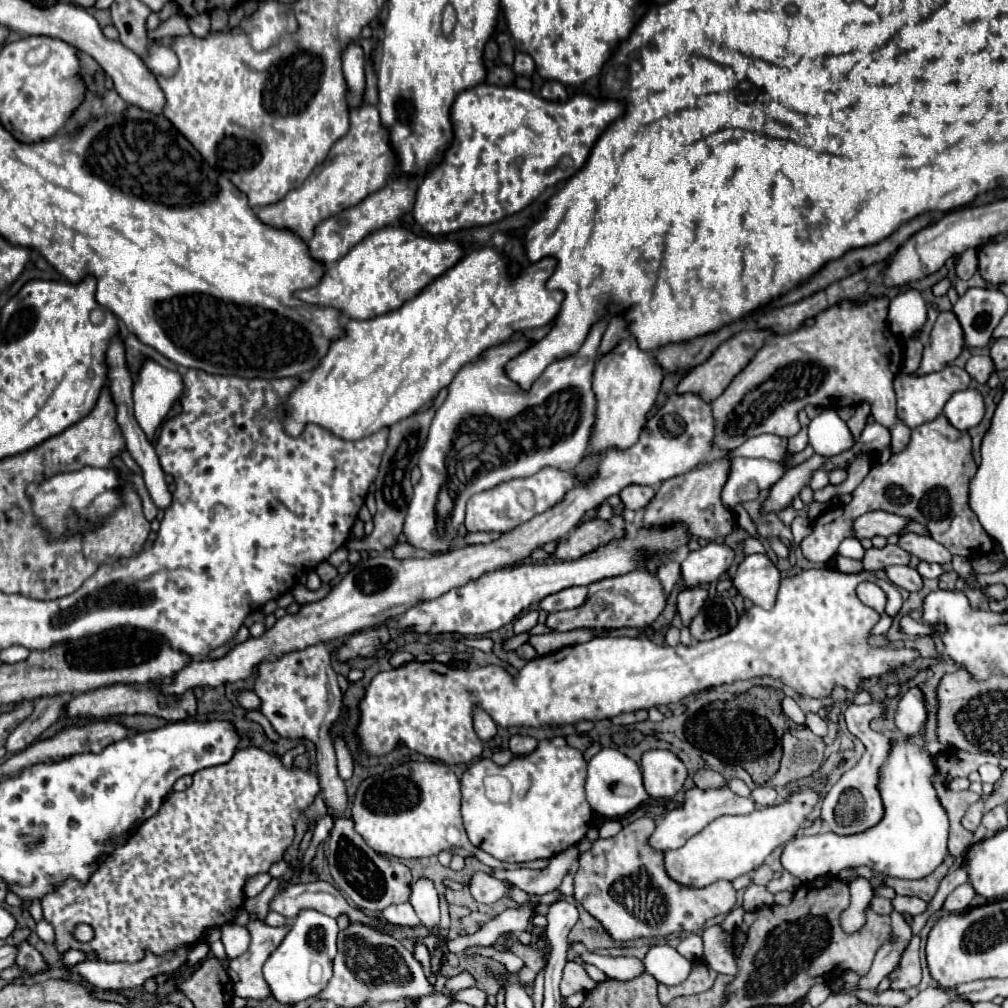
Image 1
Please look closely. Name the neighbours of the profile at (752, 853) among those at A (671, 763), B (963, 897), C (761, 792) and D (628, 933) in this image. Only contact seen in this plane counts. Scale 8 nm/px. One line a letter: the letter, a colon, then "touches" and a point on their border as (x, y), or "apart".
A: apart
B: apart
C: touches (767, 805)
D: touches (685, 884)

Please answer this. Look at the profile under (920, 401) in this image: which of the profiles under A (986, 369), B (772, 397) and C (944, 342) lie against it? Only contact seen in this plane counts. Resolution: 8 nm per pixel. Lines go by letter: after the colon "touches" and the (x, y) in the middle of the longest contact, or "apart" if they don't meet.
A: touches (968, 373)
B: touches (896, 406)
C: touches (934, 371)

